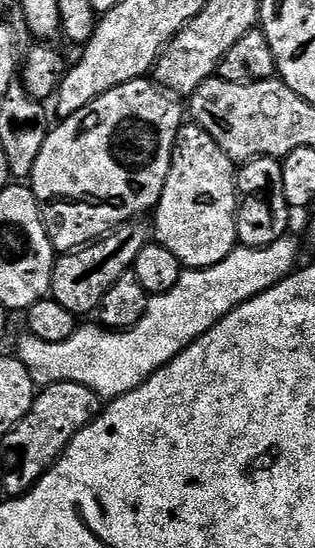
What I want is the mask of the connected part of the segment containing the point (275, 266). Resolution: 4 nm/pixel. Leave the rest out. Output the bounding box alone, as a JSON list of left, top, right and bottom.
[17,236,299,400]

